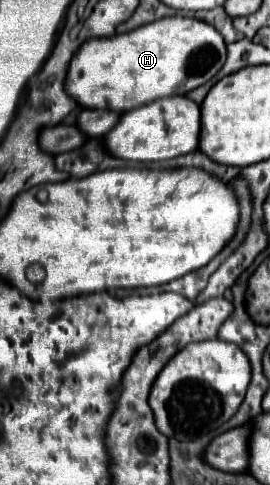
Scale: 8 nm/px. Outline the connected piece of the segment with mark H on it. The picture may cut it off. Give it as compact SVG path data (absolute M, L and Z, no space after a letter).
M166 17L146 23L124 35L92 37L90 41L84 41L68 63L64 85L66 95L72 97L72 101L76 101L84 109L112 109L114 113L124 113L160 97L190 93L192 89L212 79L222 69L224 61L226 45L212 25L188 17Z

